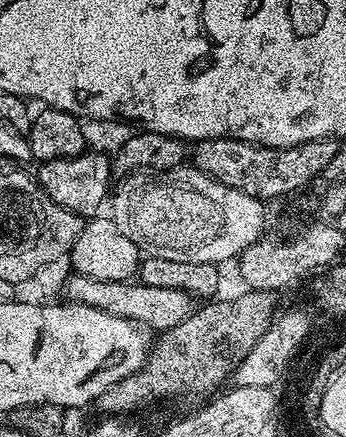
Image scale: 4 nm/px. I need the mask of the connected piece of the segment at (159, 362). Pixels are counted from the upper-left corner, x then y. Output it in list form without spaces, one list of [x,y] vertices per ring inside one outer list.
[[[247,289],[244,292],[244,295],[235,295],[232,299],[219,297],[204,302],[196,306],[181,325],[173,325],[173,329],[162,332],[156,338],[159,340],[150,344],[141,369],[125,377],[125,381],[117,381],[113,389],[105,389],[97,400],[97,407],[108,416],[123,417],[150,403],[206,404],[224,386],[222,383],[234,376],[249,349],[261,341],[268,312],[272,312],[273,291]]]

